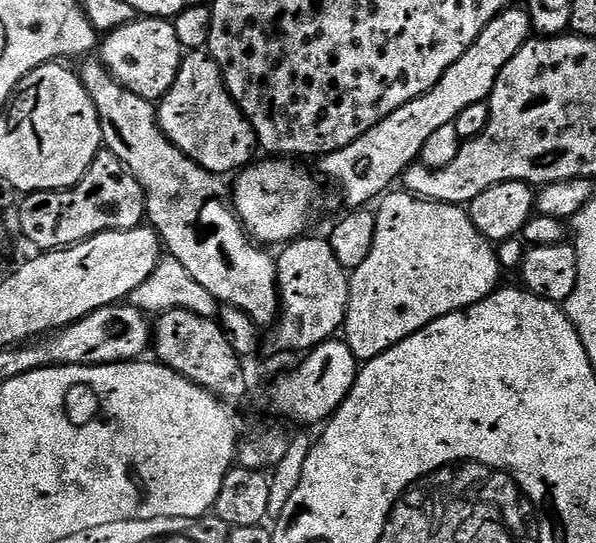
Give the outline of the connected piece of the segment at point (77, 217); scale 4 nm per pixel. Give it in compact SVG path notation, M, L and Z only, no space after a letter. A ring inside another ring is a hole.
M89 168L84 177L72 188L61 188L59 192L29 192L20 204L20 232L36 247L36 250L55 250L76 244L99 232L113 230L136 230L140 220L145 219L144 191L127 170L121 176L112 168Z

